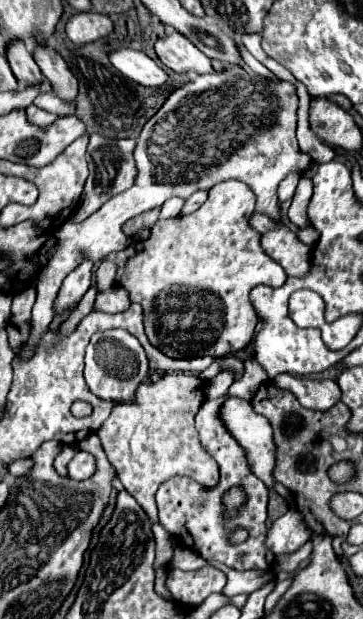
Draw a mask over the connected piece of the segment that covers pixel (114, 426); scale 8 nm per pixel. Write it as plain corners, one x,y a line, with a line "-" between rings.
166,374
158,382
142,382
134,400
116,404
108,420
96,432
120,482
152,522
158,520
154,494
164,480
172,476
188,476
207,489
219,481
218,464
200,446
198,432
194,428
194,416
202,402
202,380
198,380
198,376

